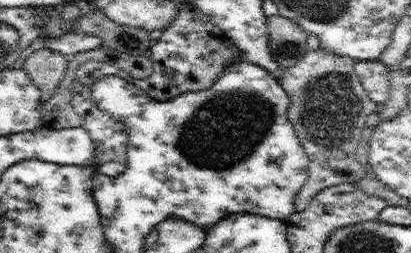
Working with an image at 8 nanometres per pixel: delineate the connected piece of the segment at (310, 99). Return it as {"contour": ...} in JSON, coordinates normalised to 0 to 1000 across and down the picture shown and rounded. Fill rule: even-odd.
{"contour":[[[774,190],[749,198],[730,245],[693,269],[681,296],[681,328],[703,387],[698,458],[754,628],[747,711],[715,783],[713,814],[725,842],[752,814],[776,755],[830,723],[864,723],[888,696],[891,660],[876,625],[876,565],[888,549],[893,462],[900,447],[915,447],[917,411],[891,375],[878,312],[864,285],[864,245],[854,225]]]}

